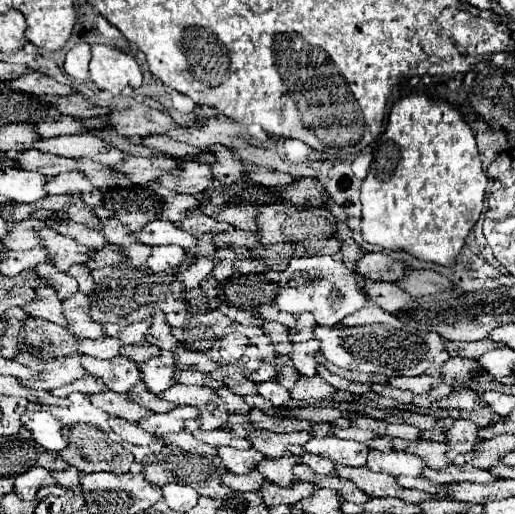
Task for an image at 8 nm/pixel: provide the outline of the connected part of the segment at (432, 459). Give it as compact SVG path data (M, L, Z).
M393 440L393 448L395 450L405 450L405 452L413 452L417 456L421 456L429 468L437 468L443 470L449 466L447 460L447 444L445 442L433 442L433 440Z

